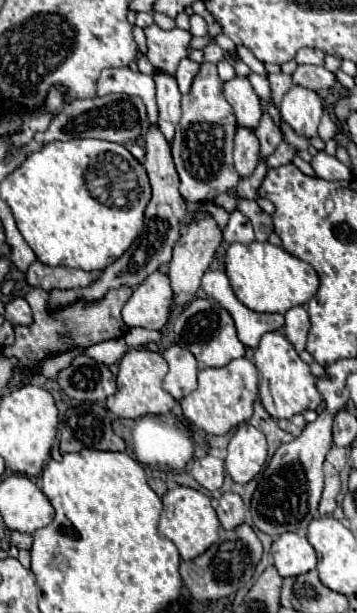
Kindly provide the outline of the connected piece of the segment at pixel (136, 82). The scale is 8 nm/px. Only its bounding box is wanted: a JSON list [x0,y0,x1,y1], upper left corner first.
[96,66,158,126]

